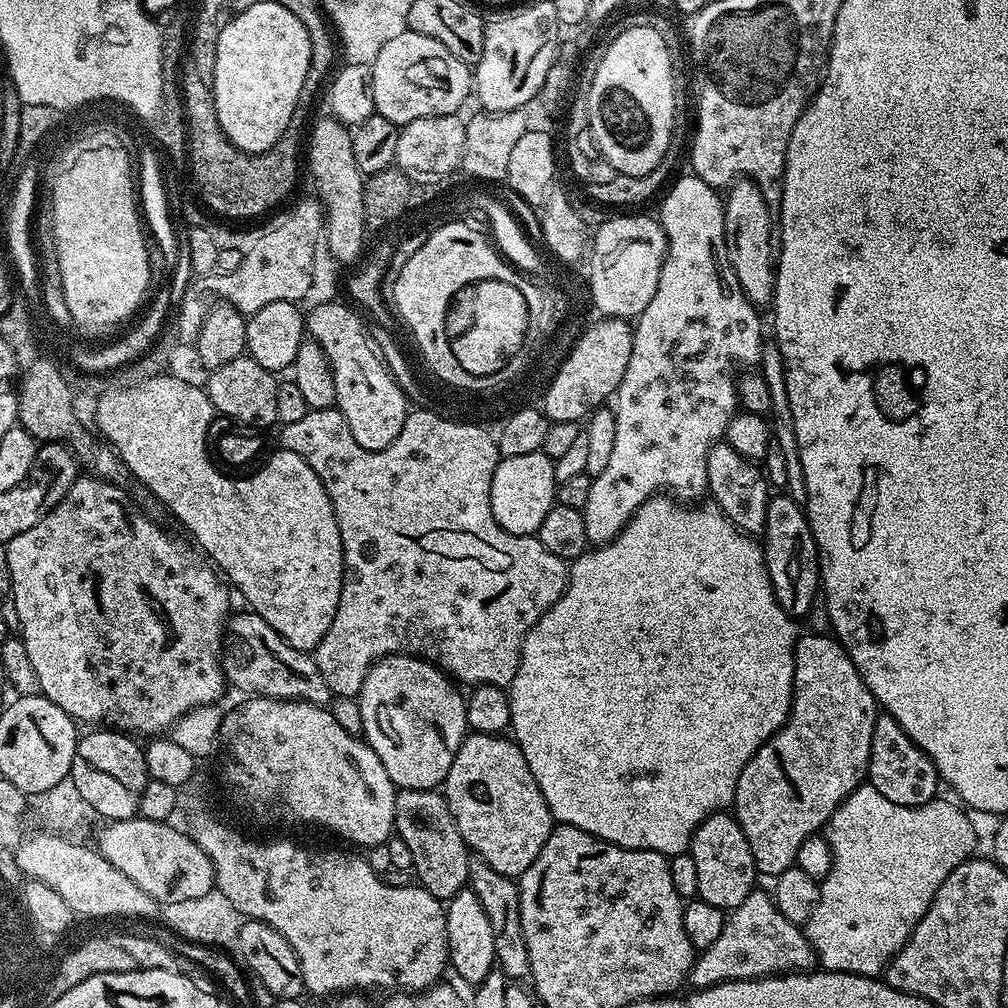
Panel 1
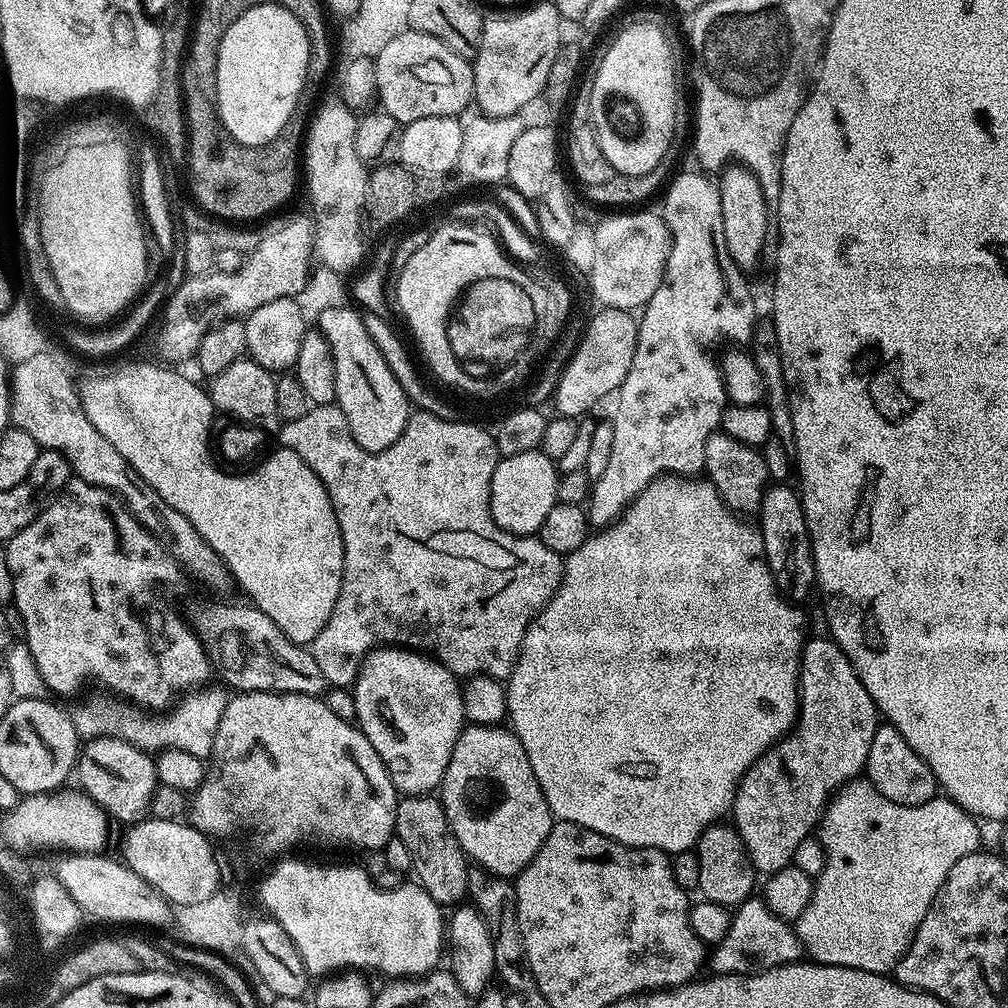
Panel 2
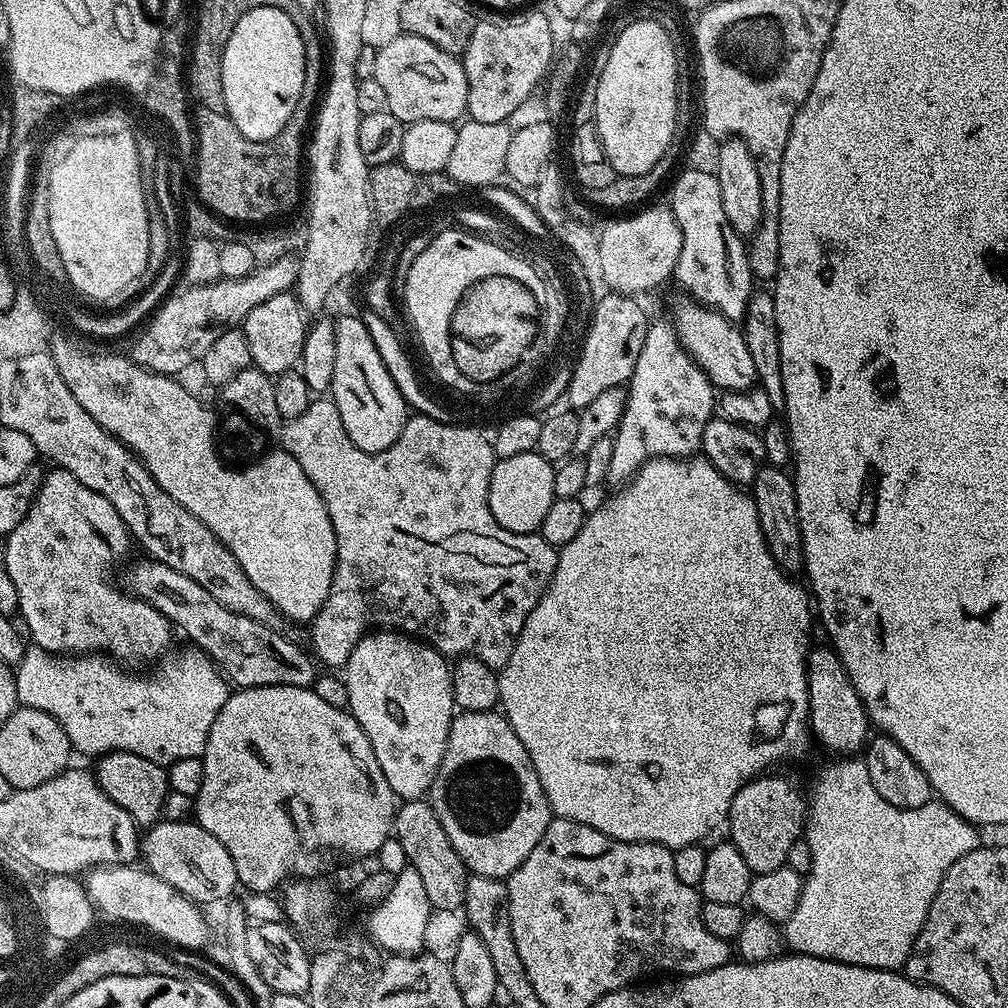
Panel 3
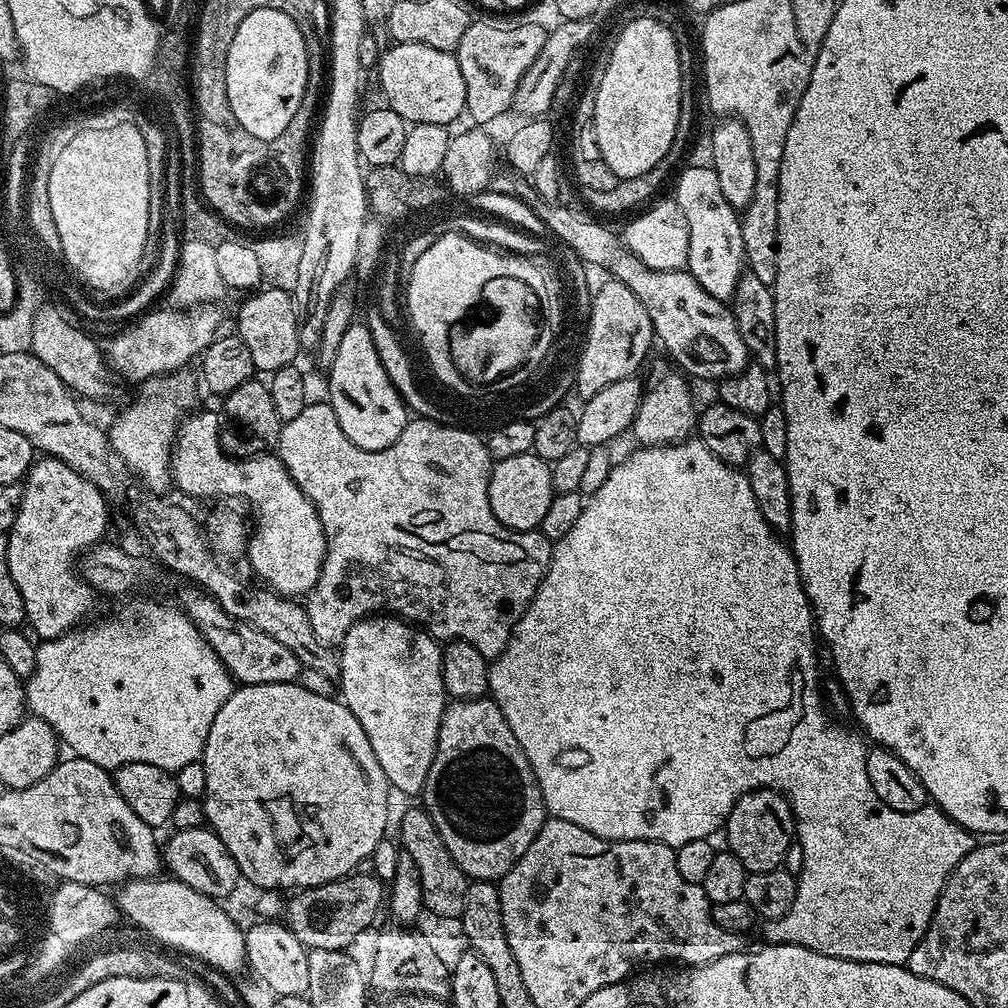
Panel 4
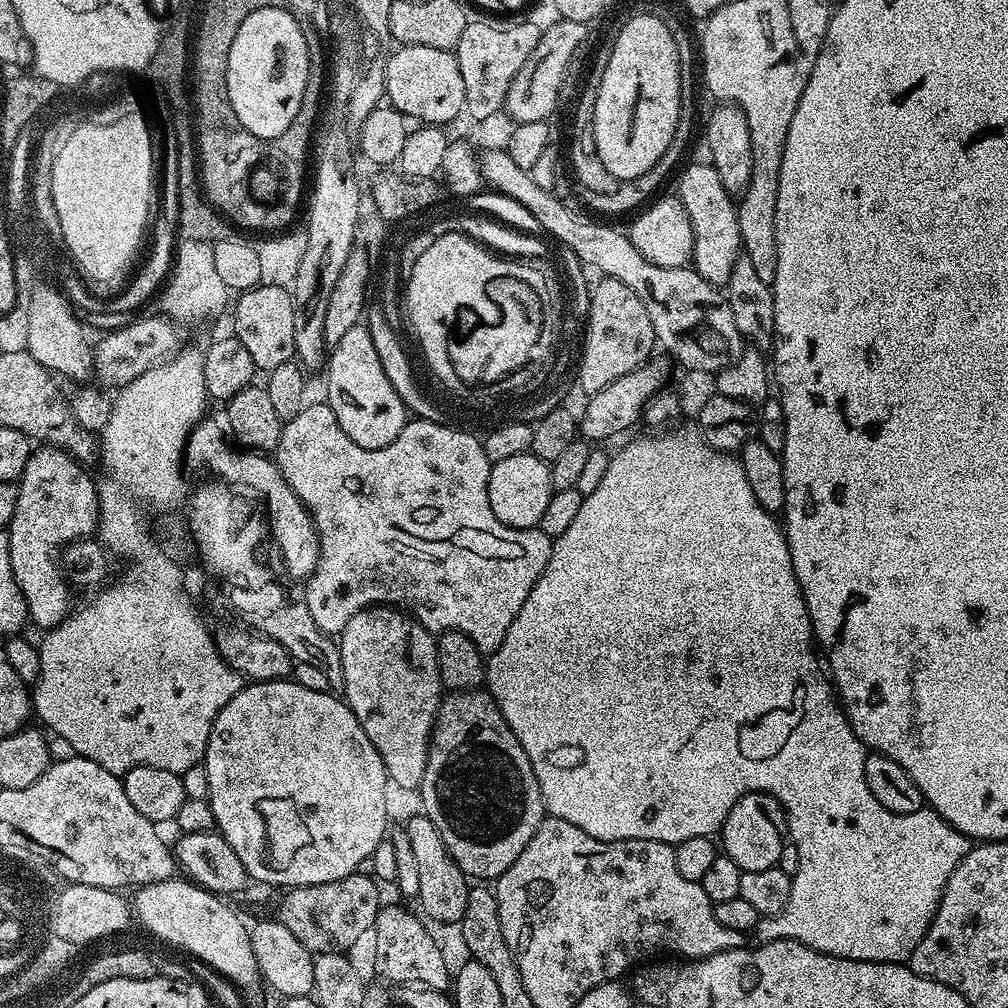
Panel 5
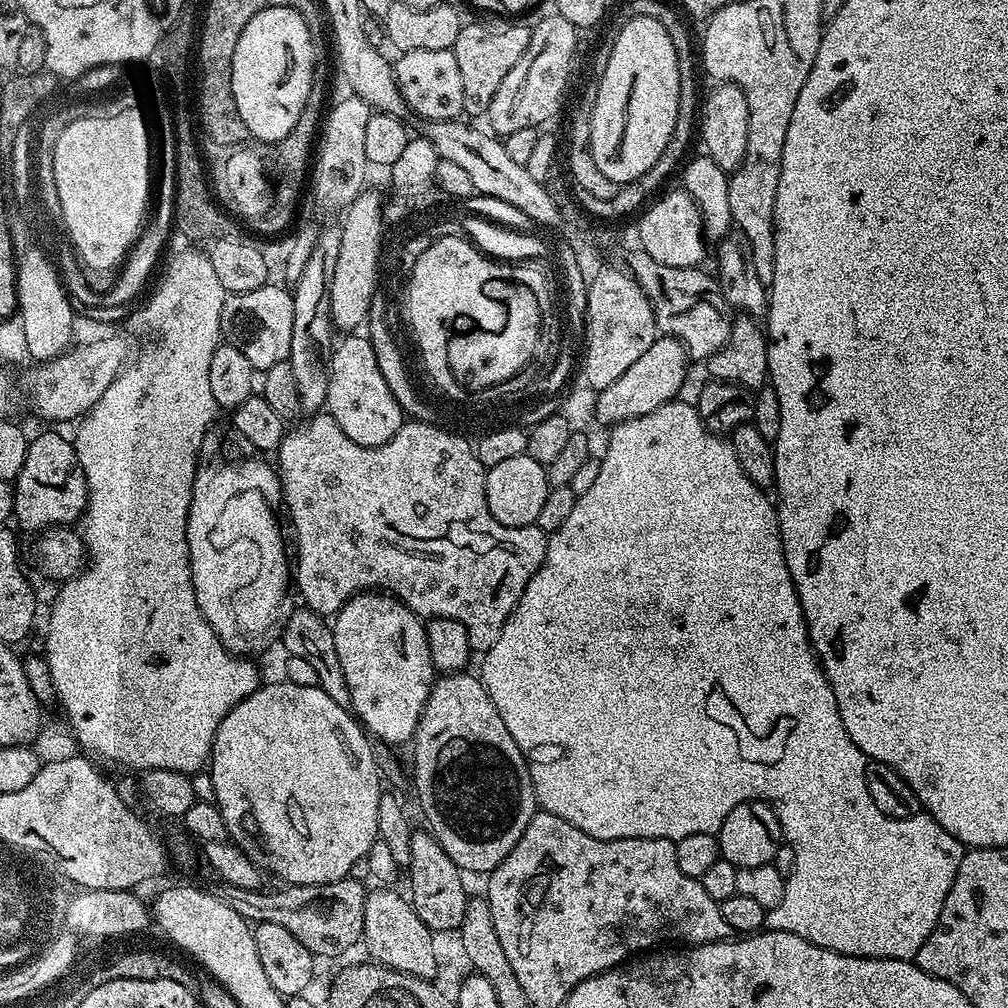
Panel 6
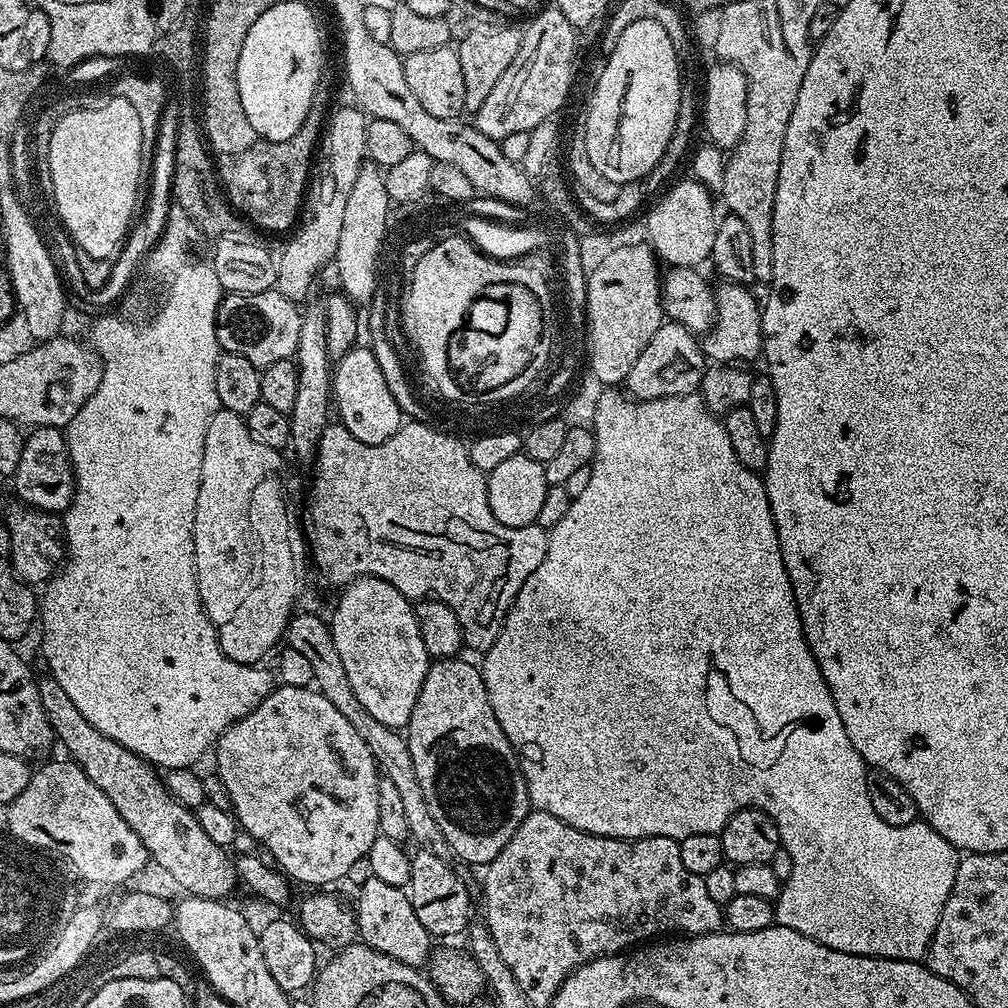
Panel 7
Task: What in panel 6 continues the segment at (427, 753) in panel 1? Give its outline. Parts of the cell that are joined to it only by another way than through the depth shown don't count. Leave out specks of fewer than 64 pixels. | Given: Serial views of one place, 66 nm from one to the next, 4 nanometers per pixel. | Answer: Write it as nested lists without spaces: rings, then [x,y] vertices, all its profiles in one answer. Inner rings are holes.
[[[369,590],[349,598],[340,607],[331,625],[334,650],[338,650],[338,662],[342,662],[346,686],[350,686],[351,711],[377,741],[389,746],[407,745],[416,735],[420,715],[438,676],[438,669],[432,665],[432,651],[426,642],[421,617],[411,612],[395,596],[389,596],[379,590]]]

